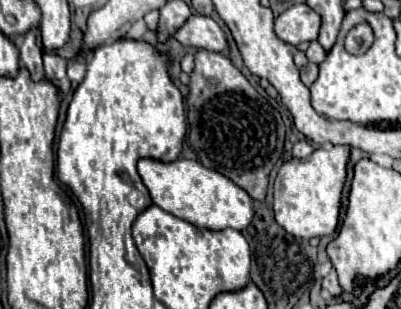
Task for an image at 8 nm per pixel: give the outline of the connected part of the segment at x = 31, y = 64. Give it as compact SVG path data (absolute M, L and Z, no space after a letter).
M32 29L32 33L24 35L24 41L20 45L20 61L22 65L30 71L30 77L34 81L40 81L44 77L44 67L42 67L42 45L38 43L38 33Z

